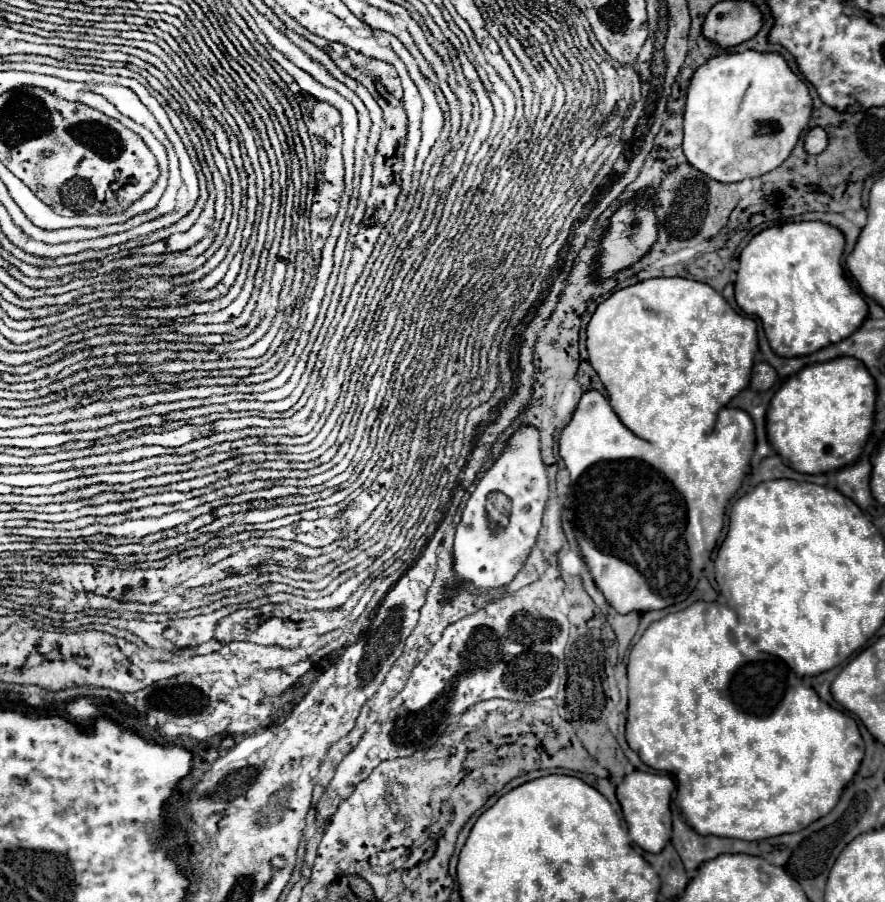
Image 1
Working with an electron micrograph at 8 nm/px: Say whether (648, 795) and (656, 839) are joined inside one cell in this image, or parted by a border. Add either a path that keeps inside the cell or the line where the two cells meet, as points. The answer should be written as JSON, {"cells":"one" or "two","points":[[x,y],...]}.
{"cells":"one","points":[[648,820]]}

